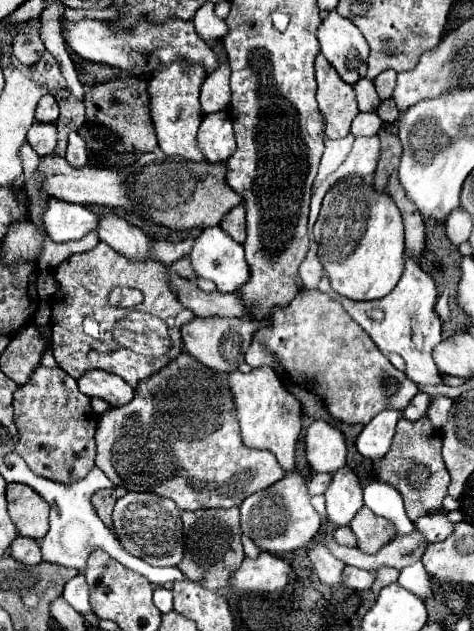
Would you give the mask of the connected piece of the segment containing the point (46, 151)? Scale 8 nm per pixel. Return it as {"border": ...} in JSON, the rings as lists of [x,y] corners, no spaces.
{"border":[[[34,123],[28,131],[26,141],[32,145],[32,149],[44,157],[44,155],[52,155],[54,147],[56,147],[56,125],[54,123]]]}

